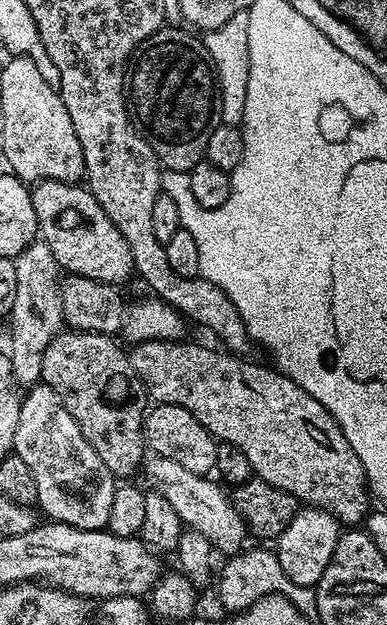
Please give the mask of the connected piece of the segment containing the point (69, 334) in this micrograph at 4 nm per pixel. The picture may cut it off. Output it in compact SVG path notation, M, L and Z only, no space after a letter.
M63 330L44 351L41 375L43 384L50 387L61 399L68 413L80 426L85 440L96 450L97 456L118 479L131 478L141 468L146 457L145 414L148 396L145 387L132 369L129 354L116 343L113 336L97 334L95 331Z

